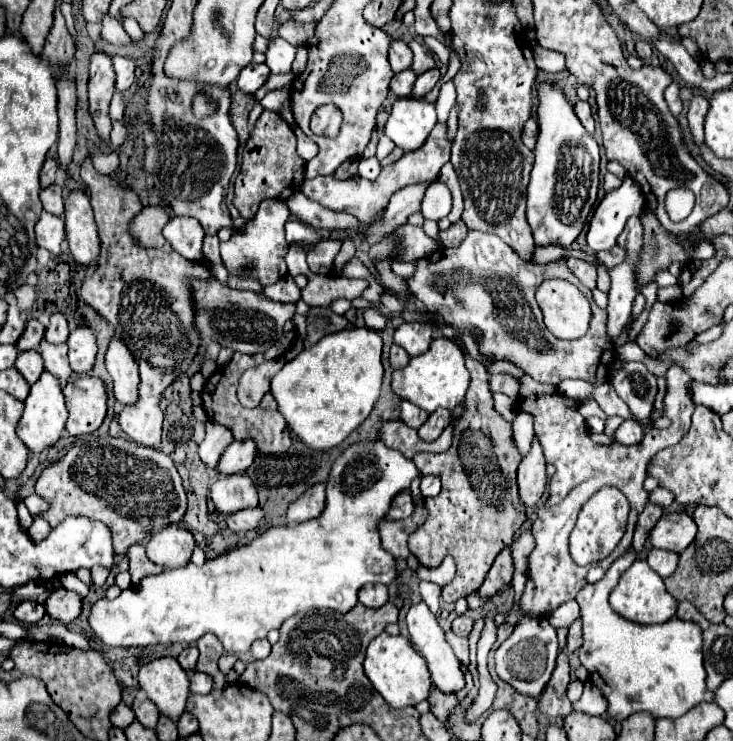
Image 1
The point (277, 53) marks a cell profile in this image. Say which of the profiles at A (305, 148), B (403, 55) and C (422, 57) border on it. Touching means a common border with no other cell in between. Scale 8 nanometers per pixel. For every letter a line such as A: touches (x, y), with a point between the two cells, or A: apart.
A: apart
B: apart
C: apart

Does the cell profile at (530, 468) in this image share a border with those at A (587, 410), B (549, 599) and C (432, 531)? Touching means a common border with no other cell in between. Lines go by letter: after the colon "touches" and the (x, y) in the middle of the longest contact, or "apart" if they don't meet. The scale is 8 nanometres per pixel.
A: apart
B: touches (541, 447)
C: touches (518, 486)

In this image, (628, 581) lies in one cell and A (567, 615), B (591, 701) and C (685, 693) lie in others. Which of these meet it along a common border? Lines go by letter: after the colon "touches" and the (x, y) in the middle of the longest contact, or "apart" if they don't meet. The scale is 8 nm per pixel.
A: apart
B: apart
C: touches (623, 616)

